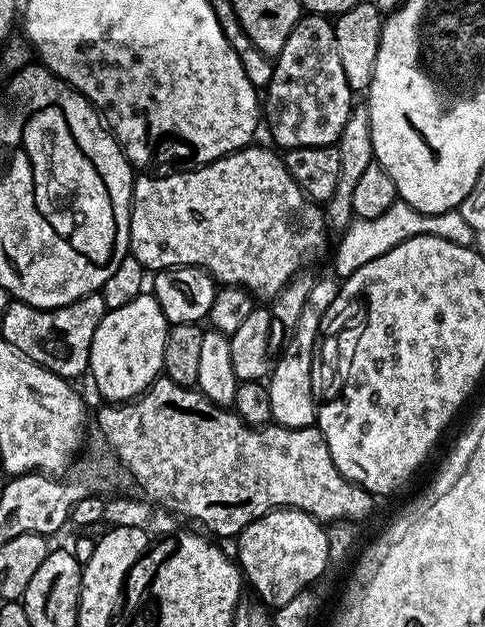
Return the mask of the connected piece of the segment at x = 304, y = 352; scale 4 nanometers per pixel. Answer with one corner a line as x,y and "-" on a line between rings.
321,277
314,284
314,288
310,288
306,308
302,308
302,316
298,316
298,324
291,331
292,339
287,339
288,347
285,348
284,355
277,362
275,359
266,379
270,392
272,422
277,426
295,430
316,426
318,397
316,398
315,392
312,391
312,353
316,350
316,337
320,334
320,321
323,320
324,313
332,310
332,302
336,300
338,282
335,277
332,278

